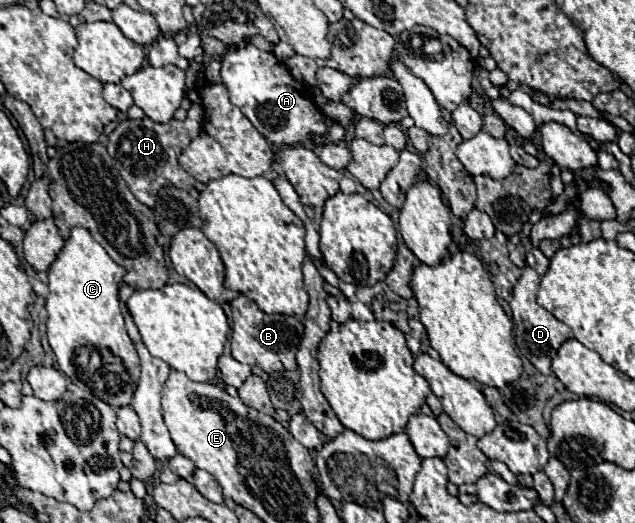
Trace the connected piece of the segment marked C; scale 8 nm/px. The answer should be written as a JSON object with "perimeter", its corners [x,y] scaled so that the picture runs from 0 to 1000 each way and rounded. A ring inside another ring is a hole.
{"perimeter":[[[118,434],[77,514],[77,568],[71,583],[77,595],[74,644],[96,709],[118,736],[137,736],[175,778],[206,771],[222,713],[219,683],[200,641],[184,572],[194,526],[197,514],[169,488],[143,446],[131,434]],[[162,667],[172,671],[175,683],[159,679]]]}

